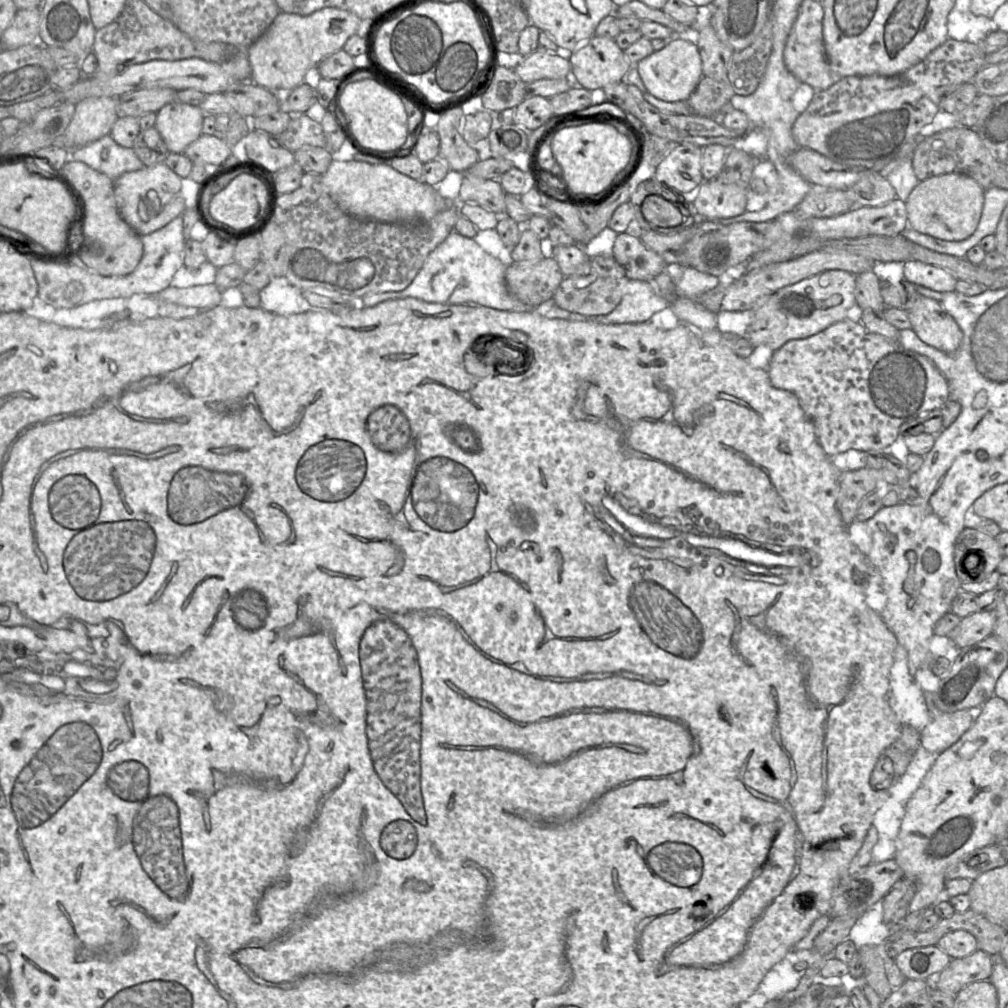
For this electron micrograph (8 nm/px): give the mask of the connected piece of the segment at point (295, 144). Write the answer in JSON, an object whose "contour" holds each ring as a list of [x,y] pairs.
{"contour":[[[305,114],[291,115],[287,128],[278,135],[271,135],[274,141],[295,152],[302,147],[326,147],[326,136],[319,122]]]}

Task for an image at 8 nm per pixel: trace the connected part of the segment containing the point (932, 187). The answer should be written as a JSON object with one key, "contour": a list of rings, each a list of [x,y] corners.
{"contour":[[[949,173],[920,181],[905,202],[908,226],[942,240],[965,240],[976,231],[979,224],[984,191],[977,181],[963,174]]]}

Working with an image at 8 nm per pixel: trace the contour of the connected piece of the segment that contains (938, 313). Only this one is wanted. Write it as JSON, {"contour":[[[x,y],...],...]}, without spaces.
{"contour":[[[920,295],[907,312],[912,330],[924,343],[945,353],[958,349],[963,332],[939,301]]]}

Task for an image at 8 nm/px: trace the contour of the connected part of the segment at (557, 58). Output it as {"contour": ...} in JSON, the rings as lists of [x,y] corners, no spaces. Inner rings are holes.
{"contour":[[[537,49],[514,69],[524,83],[540,79],[562,79],[571,76],[570,56],[572,52]]]}

